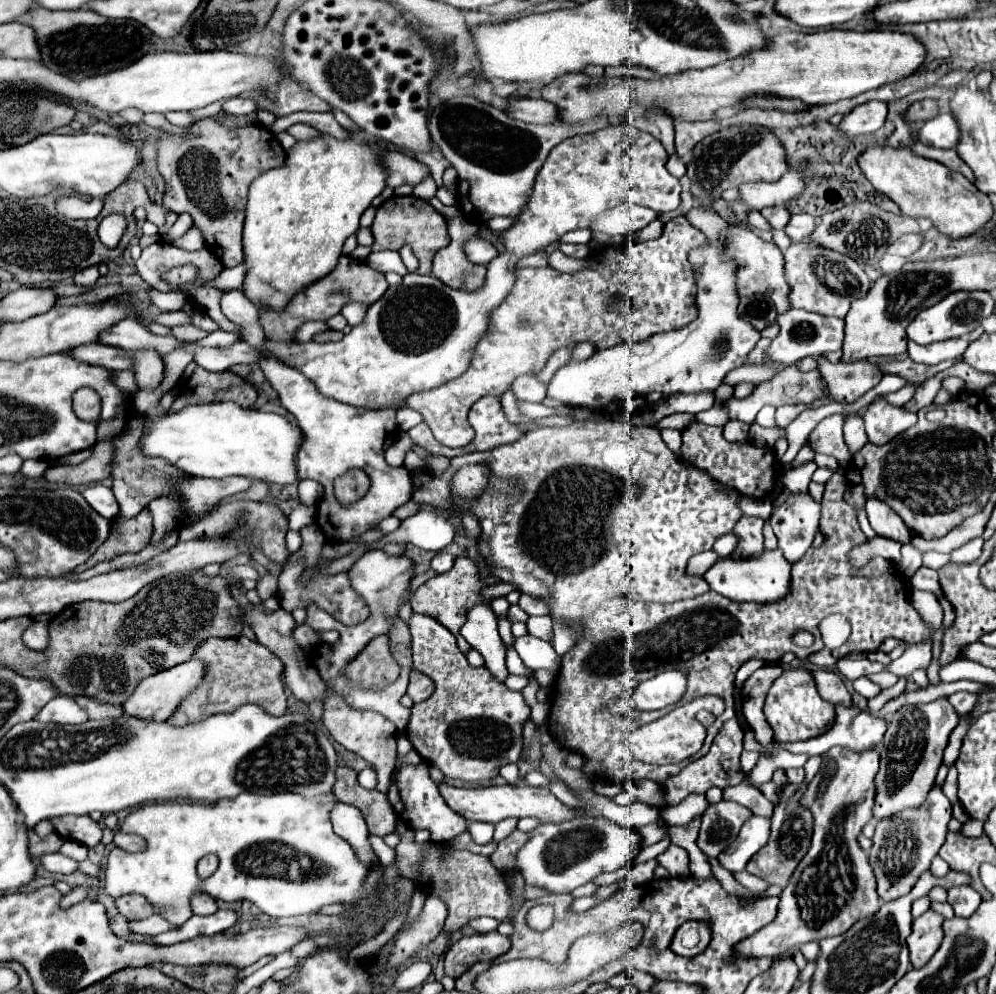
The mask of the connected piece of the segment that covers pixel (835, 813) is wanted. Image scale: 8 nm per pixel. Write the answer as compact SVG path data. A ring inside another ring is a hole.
M831 747L827 753L821 755L821 759L823 761L821 761L819 773L813 777L813 781L803 793L803 805L805 809L811 809L811 815L813 815L811 847L805 859L801 861L801 865L795 869L793 877L789 879L787 887L783 889L779 913L775 921L737 945L743 957L773 957L779 953L787 953L809 941L821 941L827 937L843 935L847 929L851 929L855 921L875 915L877 909L881 907L879 895L875 891L877 889L875 873L871 869L871 863L867 861L867 853L857 843L861 829L873 817L871 809L875 799L875 775L879 771L879 753L877 749L855 753L845 747Z

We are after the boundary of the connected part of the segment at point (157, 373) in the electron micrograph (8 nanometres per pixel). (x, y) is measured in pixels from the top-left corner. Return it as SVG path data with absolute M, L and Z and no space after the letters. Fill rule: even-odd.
M139 351L135 355L135 377L139 389L155 387L163 377L163 359L155 351Z

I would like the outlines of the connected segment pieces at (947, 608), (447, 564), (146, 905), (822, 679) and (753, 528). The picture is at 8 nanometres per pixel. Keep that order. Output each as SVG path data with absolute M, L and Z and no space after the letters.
M943 593L939 595L939 603L941 603L941 607L943 607L943 625L945 625L945 627L951 627L951 625L953 625L953 619L955 619L955 611L953 611L951 603L943 597Z
M441 551L441 553L437 553L437 555L431 559L431 569L433 569L435 573L445 573L447 569L453 567L453 561L455 561L455 557L453 557L451 553Z
M123 895L115 899L115 907L125 919L147 919L149 915L155 915L153 905L141 895Z
M813 669L813 675L815 675L819 695L825 701L831 701L833 705L842 703L845 706L850 706L852 704L852 695L847 691L843 679L839 675L835 675L835 671Z
M739 519L733 533L739 537L739 543L735 547L735 555L739 559L749 559L759 553L763 553L763 519Z

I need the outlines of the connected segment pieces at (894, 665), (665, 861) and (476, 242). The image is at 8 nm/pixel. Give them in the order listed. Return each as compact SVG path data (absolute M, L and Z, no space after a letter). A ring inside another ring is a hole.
M931 637L925 639L925 641L921 641L921 643L917 643L917 645L909 645L899 659L891 661L891 665L887 667L887 671L895 673L899 677L907 677L907 679L911 677L911 673L915 669L927 671L929 663L931 663L931 645L933 645Z
M669 845L667 851L663 851L659 857L657 857L657 863L661 867L665 867L671 877L689 877L689 857L687 857L687 851L677 847L677 845Z
M473 235L471 239L465 241L465 255L467 255L469 261L473 261L473 263L487 265L491 259L495 259L495 257L499 255L499 251L497 251L489 241L485 241L483 237Z

